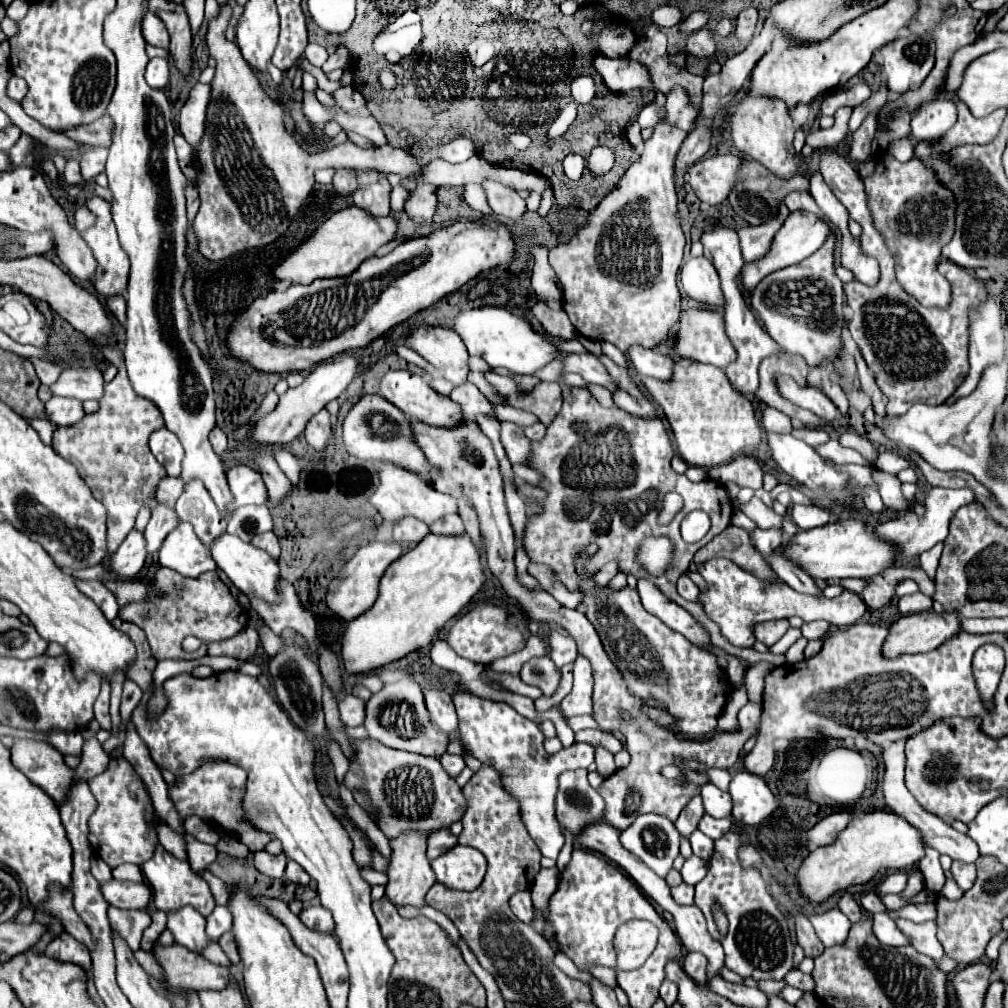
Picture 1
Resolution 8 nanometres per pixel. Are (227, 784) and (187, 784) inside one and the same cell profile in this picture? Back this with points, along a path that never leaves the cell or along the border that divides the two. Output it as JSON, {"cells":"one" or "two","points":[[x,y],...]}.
{"cells":"one","points":[[219,786]]}

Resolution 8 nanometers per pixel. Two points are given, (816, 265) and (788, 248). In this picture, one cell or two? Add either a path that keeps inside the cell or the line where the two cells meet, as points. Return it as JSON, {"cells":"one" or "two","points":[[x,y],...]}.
{"cells":"two","points":[[749,294],[764,277],[780,269],[800,264],[808,257],[811,257],[818,249],[822,248],[831,232]]}

